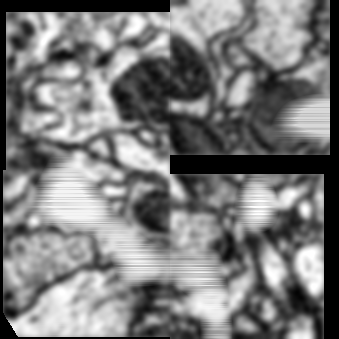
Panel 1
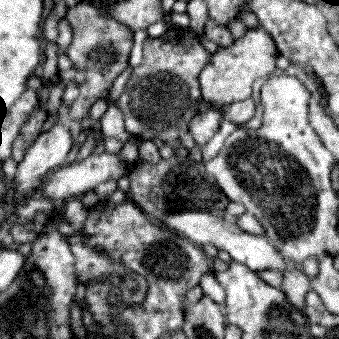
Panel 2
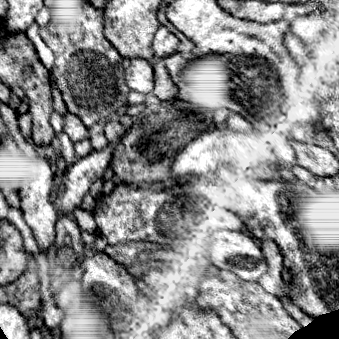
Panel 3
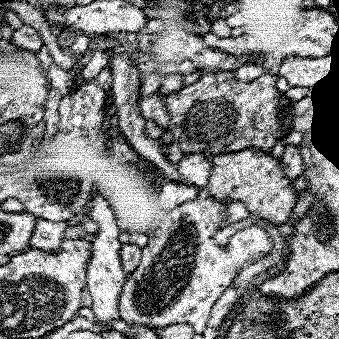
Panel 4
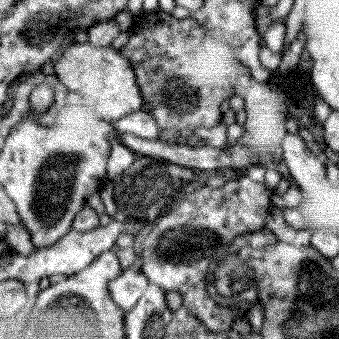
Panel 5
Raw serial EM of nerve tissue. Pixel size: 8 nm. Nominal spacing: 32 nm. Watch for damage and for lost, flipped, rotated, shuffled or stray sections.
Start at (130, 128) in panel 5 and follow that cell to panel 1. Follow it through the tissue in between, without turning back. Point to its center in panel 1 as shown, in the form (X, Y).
(242, 90)

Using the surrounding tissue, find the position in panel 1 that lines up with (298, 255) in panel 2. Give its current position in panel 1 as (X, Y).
(103, 111)

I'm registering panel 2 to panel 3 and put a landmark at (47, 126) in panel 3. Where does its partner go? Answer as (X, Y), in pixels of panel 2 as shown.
(87, 110)

